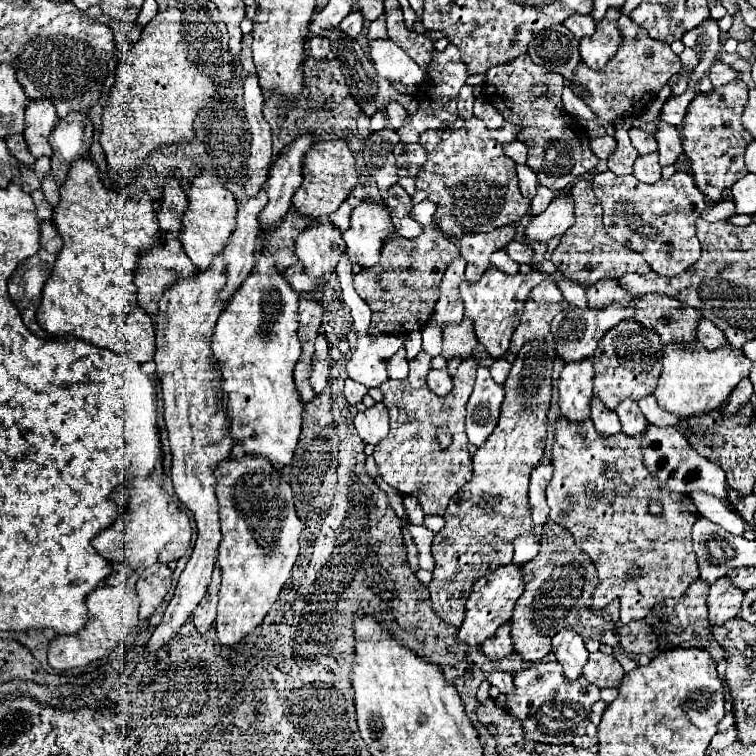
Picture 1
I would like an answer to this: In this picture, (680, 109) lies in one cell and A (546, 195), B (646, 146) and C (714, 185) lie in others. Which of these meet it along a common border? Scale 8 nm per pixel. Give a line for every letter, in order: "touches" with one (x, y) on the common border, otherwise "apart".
A: apart
B: apart
C: touches (686, 110)

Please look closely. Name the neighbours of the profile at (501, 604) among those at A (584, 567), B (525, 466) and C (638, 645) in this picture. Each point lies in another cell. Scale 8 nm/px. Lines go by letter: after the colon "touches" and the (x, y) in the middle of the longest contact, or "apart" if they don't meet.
A: touches (520, 594)
B: touches (472, 588)
C: apart

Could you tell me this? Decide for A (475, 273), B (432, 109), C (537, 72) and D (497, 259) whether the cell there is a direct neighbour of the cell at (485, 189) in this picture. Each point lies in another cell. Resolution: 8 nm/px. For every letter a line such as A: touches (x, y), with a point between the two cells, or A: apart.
A: touches (487, 231)
B: touches (429, 129)
C: touches (516, 124)
D: apart

